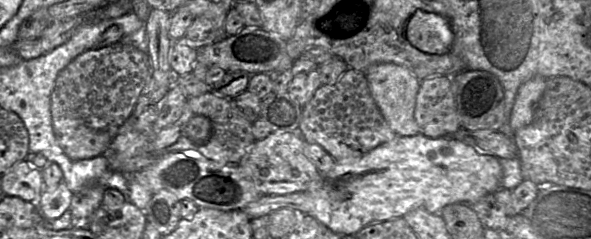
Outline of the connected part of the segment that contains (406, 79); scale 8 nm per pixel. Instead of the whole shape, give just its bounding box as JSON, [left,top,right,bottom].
[364,63,420,136]

